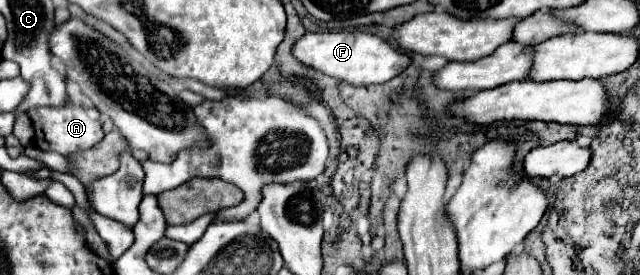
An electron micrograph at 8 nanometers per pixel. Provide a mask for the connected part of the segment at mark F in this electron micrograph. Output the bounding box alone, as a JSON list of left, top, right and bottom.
[291,30,409,86]

